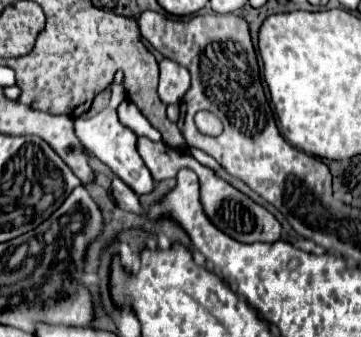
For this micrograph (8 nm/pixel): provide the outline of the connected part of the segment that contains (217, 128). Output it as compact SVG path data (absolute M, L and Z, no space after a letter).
M199 111L195 115L195 124L205 135L219 135L223 131L221 121L211 111Z

